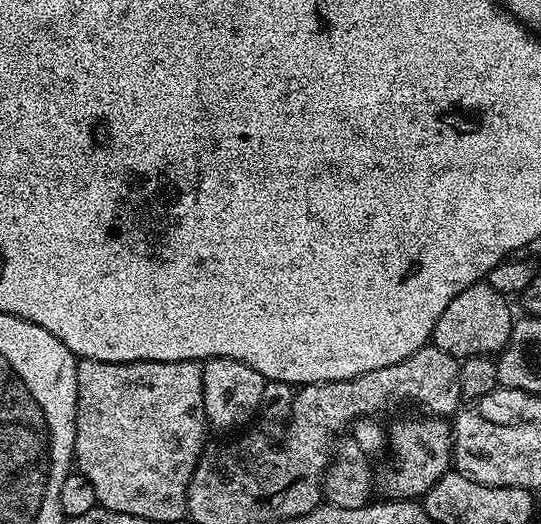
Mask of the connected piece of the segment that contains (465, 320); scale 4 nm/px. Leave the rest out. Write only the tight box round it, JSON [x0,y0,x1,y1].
[433,281,516,360]

